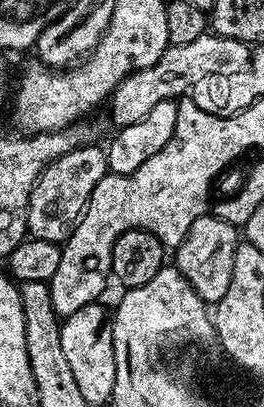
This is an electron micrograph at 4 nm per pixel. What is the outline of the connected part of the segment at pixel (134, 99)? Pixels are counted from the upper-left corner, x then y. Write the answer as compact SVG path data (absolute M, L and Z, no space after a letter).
M215 33L198 37L198 41L189 41L186 45L170 45L154 61L154 65L133 70L131 75L118 84L111 99L106 104L106 112L112 118L113 128L119 129L126 125L134 125L134 121L142 121L154 105L167 99L179 100L191 96L202 85L210 85L214 73L230 73L232 69L246 67L246 51L244 43L237 39L227 39Z

